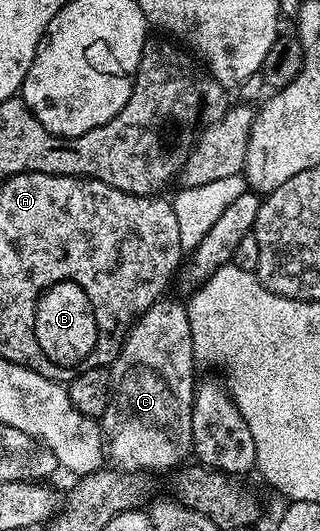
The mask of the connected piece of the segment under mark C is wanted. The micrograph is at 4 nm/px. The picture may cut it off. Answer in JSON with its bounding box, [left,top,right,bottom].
[100,297,196,472]

